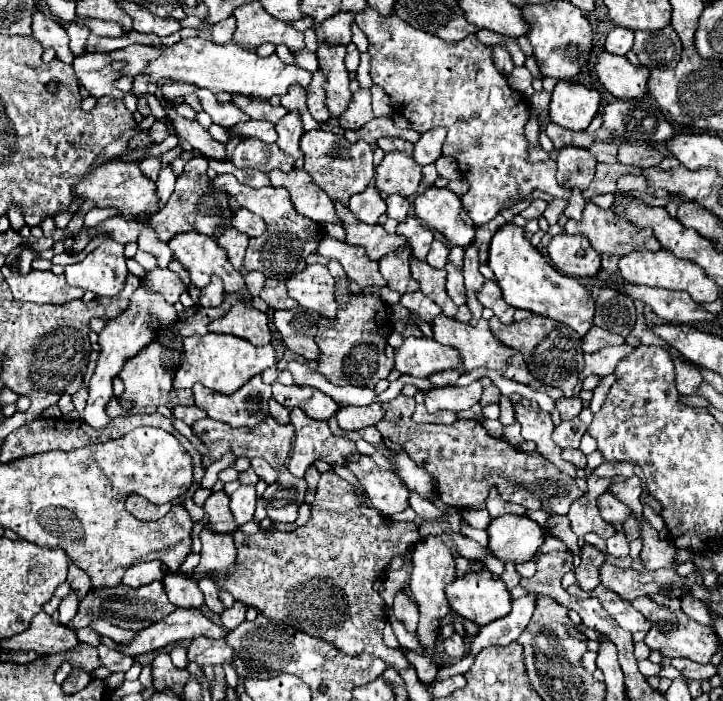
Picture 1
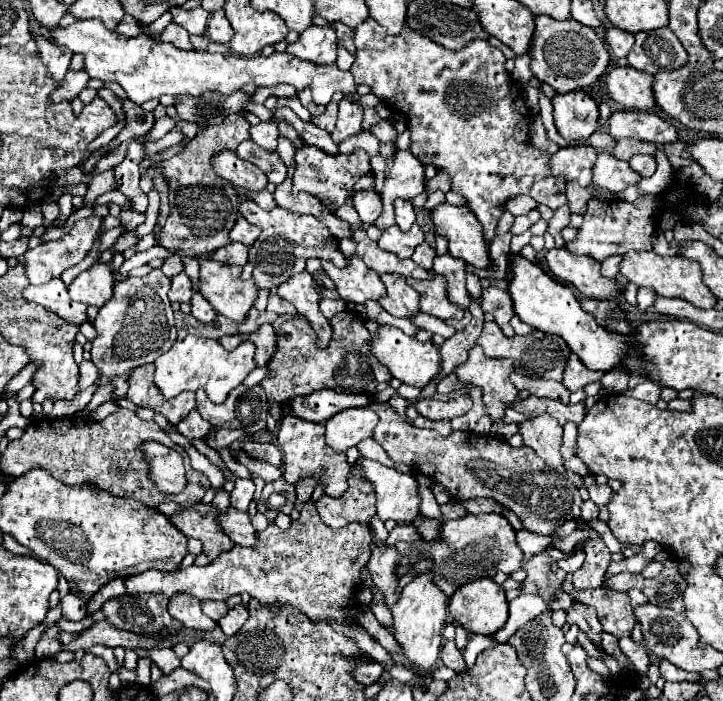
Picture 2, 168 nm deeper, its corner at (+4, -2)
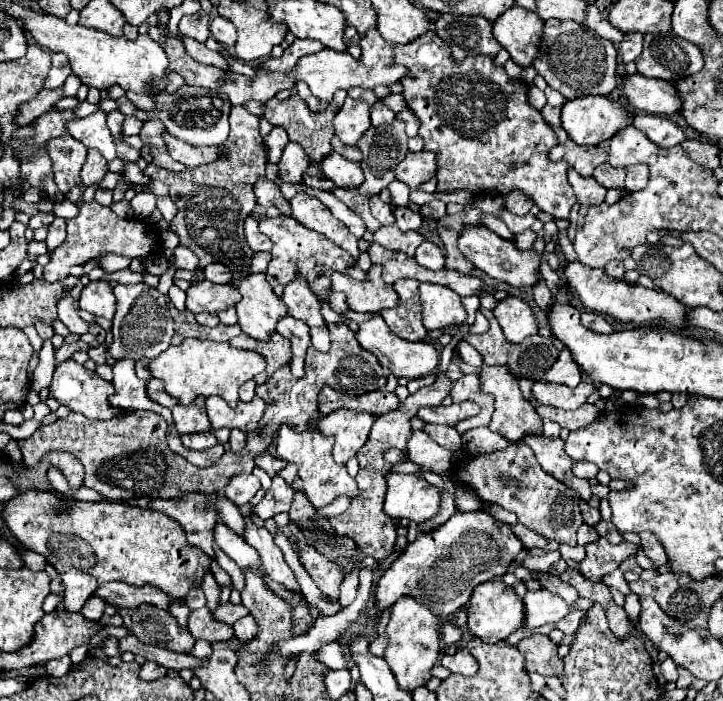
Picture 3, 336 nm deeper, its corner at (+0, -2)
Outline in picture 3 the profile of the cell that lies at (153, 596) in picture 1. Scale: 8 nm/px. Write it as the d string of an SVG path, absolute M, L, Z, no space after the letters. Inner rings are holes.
M135 607L119 609L117 613L123 617L123 625L147 645L177 653L189 653L195 645L191 633L187 629L181 629L169 611L157 607Z

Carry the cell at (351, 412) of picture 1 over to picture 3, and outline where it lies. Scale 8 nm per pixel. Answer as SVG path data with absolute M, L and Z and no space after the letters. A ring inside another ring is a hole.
M337 409L319 421L319 431L325 437L335 439L333 443L333 459L335 463L347 463L357 451L365 445L369 437L369 429L375 417L367 413L355 413L347 409Z

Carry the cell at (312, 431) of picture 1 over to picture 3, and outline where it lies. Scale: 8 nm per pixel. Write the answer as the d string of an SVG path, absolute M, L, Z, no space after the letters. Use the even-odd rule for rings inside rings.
M283 425L277 433L277 457L285 459L287 463L293 463L297 467L297 479L293 481L293 489L301 491L315 509L329 505L335 497L357 495L357 483L353 477L347 475L345 465L339 465L331 459L331 439L323 439L319 431L305 431L297 433L291 427Z

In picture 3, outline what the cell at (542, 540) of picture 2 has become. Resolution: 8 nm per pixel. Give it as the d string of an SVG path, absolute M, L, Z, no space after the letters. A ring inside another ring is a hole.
M521 523L511 525L511 529L513 529L513 533L519 537L519 541L521 541L527 549L531 549L531 547L545 547L545 545L547 545L547 539L545 539L545 537L533 533L531 529L527 529L527 527L521 525Z

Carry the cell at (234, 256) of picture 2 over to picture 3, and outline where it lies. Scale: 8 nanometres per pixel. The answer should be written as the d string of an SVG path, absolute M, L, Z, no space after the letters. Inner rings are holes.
M211 263L203 269L203 275L207 281L211 283L227 283L231 281L231 273L227 271L227 267L223 267L221 263Z

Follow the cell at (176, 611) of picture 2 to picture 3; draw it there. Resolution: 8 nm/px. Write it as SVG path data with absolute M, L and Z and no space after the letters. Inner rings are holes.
M201 607L189 613L189 633L195 639L215 643L215 641L229 641L233 637L233 627L219 623L207 607Z

